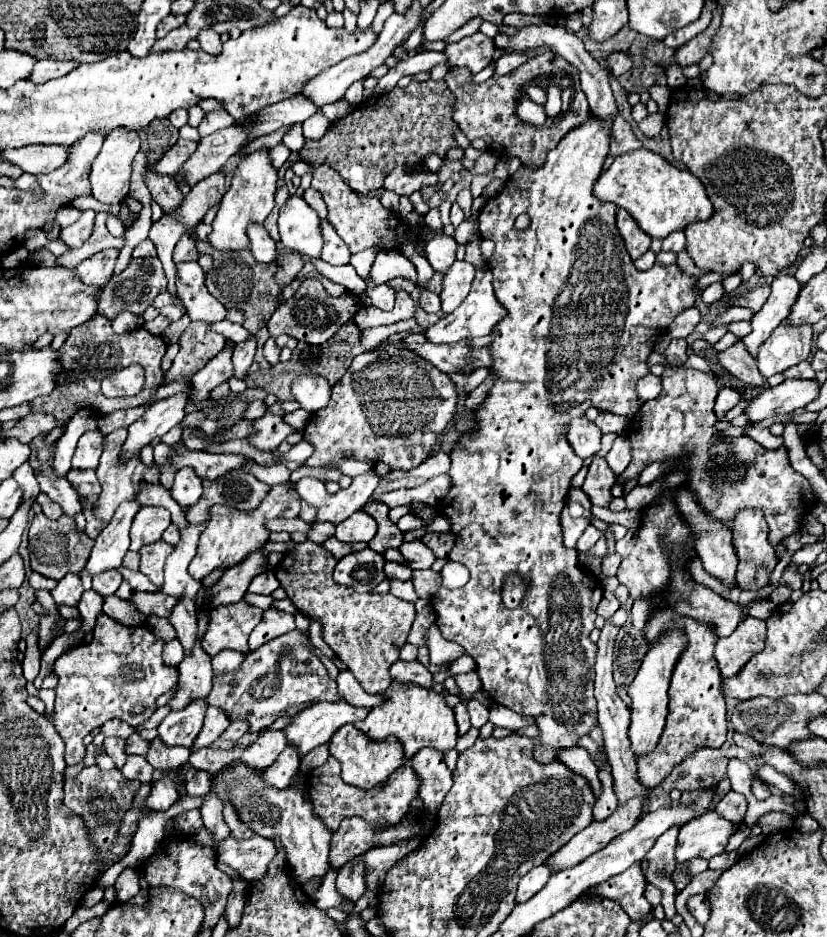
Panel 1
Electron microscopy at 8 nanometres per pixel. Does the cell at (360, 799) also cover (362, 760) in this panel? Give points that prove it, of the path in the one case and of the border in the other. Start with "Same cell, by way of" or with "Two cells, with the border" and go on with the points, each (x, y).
Two cells, with the border (330, 755), (339, 760), (343, 780), (351, 786), (356, 786), (366, 791), (382, 787), (401, 766), (408, 763)

